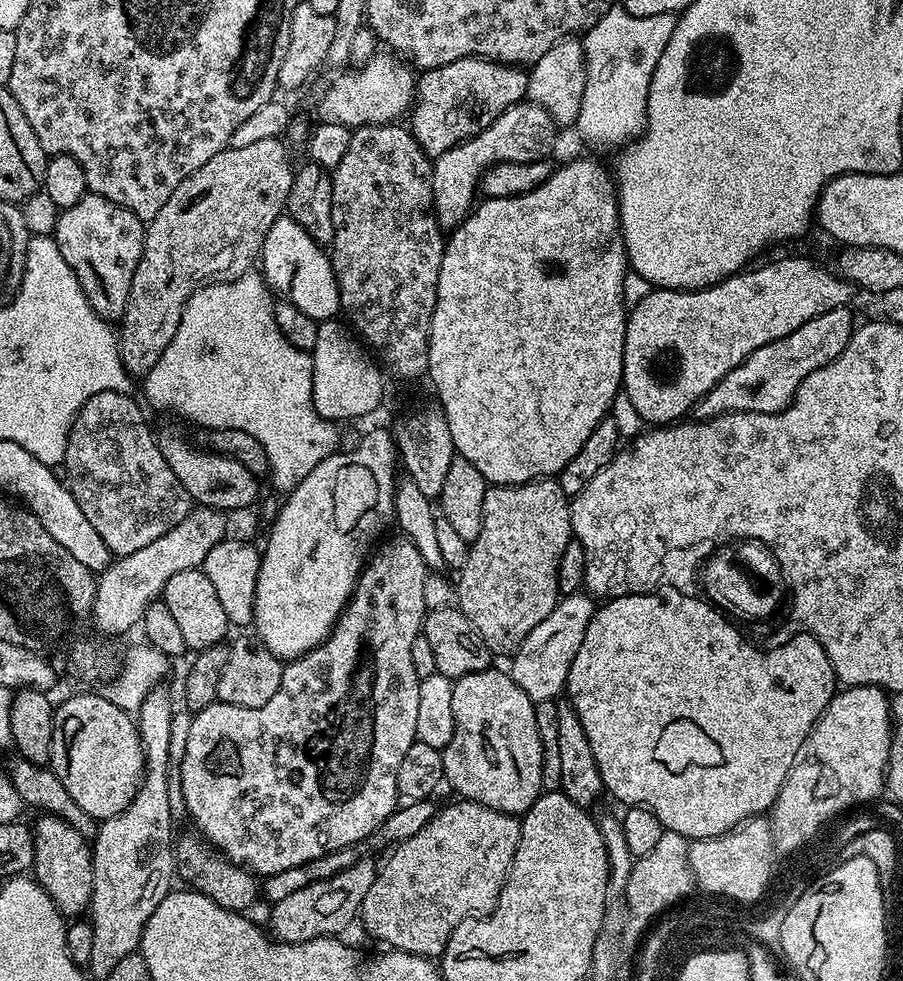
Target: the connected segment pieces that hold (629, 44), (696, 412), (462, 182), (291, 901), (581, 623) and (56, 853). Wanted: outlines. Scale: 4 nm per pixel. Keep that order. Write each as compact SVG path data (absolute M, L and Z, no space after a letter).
M613 6L598 18L598 22L583 33L584 65L586 66L586 90L582 90L582 110L574 128L592 144L620 144L635 141L648 122L648 95L654 68L670 34L674 34L677 17L670 12L656 12L653 16L635 16L622 6Z
M851 307L826 310L826 314L818 314L810 318L810 322L802 322L798 330L786 334L786 338L778 338L774 342L766 342L766 346L758 346L754 354L746 357L725 378L719 380L710 391L695 405L692 414L698 420L711 420L728 412L757 412L758 414L774 414L787 408L796 397L798 386L814 370L834 362L842 350L850 342L854 331Z
M521 102L510 106L510 110L498 114L498 118L494 118L494 122L486 126L486 130L446 150L446 154L435 157L431 161L432 211L436 213L437 225L441 229L451 230L457 228L467 218L474 207L484 173L495 164L502 162L529 164L535 160L551 157L552 143L555 142L556 135L558 135L556 123L552 121L550 114L546 114L546 110L542 110L542 106Z
M360 858L329 880L315 880L310 886L302 886L302 890L294 890L294 894L282 898L282 902L271 905L271 935L281 944L301 944L319 936L335 937L343 928L350 927L352 920L354 924L362 906L362 898L366 898L376 874L374 864L372 868L370 861Z
M583 591L573 596L561 596L556 601L554 610L526 634L511 657L510 675L533 702L537 700L556 700L565 691L570 666L574 662L574 654L578 654L578 646L582 646L582 638L586 638L586 626L590 626L590 618L598 607L597 601Z
M47 814L41 815L39 818L41 820L34 824L36 849L31 871L65 917L79 917L89 911L94 890L92 850L89 841L62 818Z

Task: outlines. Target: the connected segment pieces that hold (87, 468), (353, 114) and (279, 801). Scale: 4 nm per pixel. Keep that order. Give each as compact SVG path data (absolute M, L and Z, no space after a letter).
M103 392L102 394L94 394L94 398L90 398L85 402L82 410L77 414L75 422L72 424L62 465L63 471L68 471L68 476L66 475L68 489L74 494L78 506L82 506L82 514L86 514L90 526L94 526L94 530L102 538L102 542L106 542L109 553L116 558L129 556L138 550L142 550L144 546L150 546L150 542L154 542L156 538L162 538L174 526L178 526L178 522L185 520L194 507L194 502L186 494L182 482L178 482L174 470L170 470L166 458L162 458L162 450L158 443L157 433L154 431L154 428L152 432L147 418L144 417L143 410L130 397L131 395L128 392Z
M377 54L355 70L344 70L352 72L334 77L332 85L320 96L320 105L316 108L319 119L326 124L345 124L353 130L359 130L365 124L391 124L399 121L399 116L404 111L405 115L413 107L418 80L415 75L412 77L413 69L403 59L387 55Z
M399 543L386 545L380 553L377 551L365 563L352 597L348 599L344 613L337 618L332 633L317 648L311 648L304 656L298 656L295 660L284 664L282 686L278 686L278 694L274 694L274 698L270 698L266 706L243 708L217 702L192 716L186 754L181 764L182 795L185 798L187 819L192 819L196 823L195 831L220 855L225 856L232 864L239 864L241 868L248 869L257 877L273 876L282 870L290 870L290 866L302 866L314 858L322 858L334 850L359 845L359 840L360 843L367 841L368 837L373 835L380 824L386 822L389 814L395 812L398 807L396 790L398 765L402 763L406 750L410 750L410 746L417 741L418 686L421 680L414 674L410 646L414 638L421 635L424 626L426 609L422 602L422 582L426 582L430 571L424 565L422 554L418 554L413 544Z

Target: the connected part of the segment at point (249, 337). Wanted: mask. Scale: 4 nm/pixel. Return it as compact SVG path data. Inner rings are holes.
M256 270L242 273L237 280L200 288L186 302L170 346L154 362L142 384L145 398L156 408L177 408L208 430L236 429L253 435L266 452L270 481L281 494L287 494L341 444L335 425L314 410L311 355L289 342L275 320L273 305L270 289Z

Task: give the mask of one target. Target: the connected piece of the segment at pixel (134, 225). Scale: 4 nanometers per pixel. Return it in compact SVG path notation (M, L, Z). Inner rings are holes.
M86 194L74 206L61 211L54 239L66 266L74 270L82 294L100 317L106 322L119 321L134 282L134 270L142 258L145 221L130 210L118 206L101 196Z

